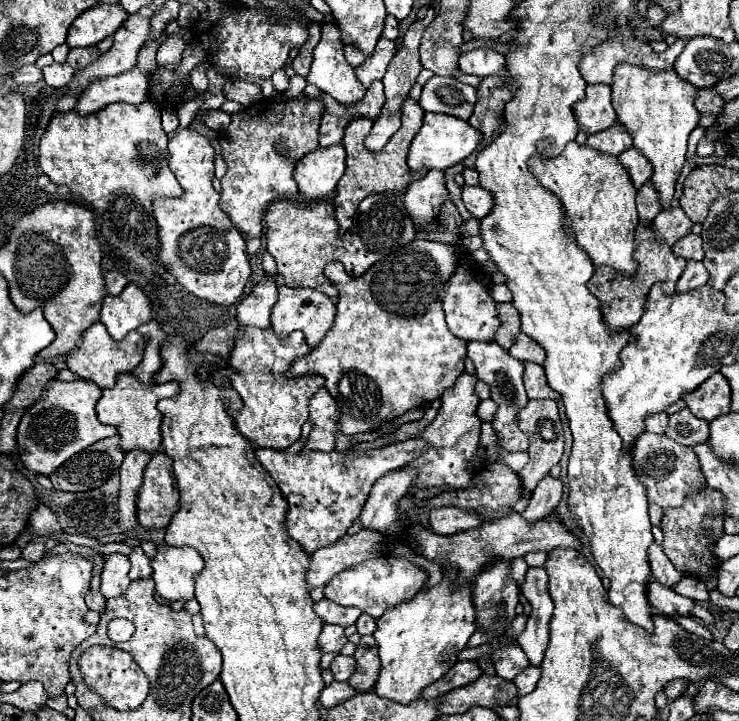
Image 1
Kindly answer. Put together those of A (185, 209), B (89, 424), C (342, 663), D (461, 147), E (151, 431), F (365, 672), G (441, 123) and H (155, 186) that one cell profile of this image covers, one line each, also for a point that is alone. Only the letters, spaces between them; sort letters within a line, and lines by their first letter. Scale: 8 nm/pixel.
A
B
C
D G
E
F
H

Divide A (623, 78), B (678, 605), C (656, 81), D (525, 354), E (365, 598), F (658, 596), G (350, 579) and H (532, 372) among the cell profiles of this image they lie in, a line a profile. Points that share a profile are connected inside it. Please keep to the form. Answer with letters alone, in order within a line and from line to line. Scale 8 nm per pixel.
A C
B F
D
E G
H

